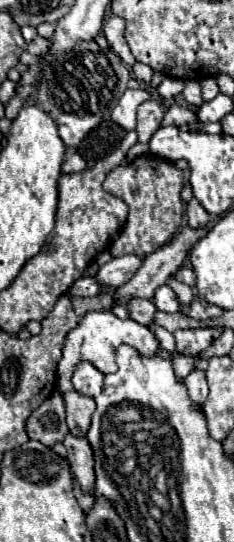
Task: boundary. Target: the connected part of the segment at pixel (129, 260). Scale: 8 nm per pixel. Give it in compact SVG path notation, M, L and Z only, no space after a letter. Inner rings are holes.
M135 254L113 258L113 260L109 260L107 264L103 264L99 268L99 272L95 274L95 280L103 286L103 290L121 288L123 284L129 282L129 278L137 272L137 268L141 264L143 264L143 260Z

